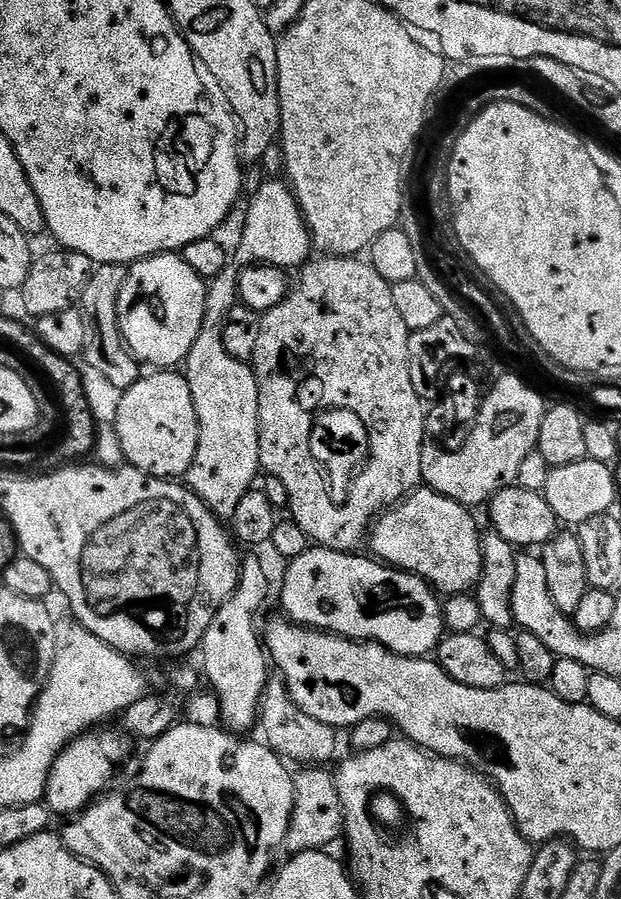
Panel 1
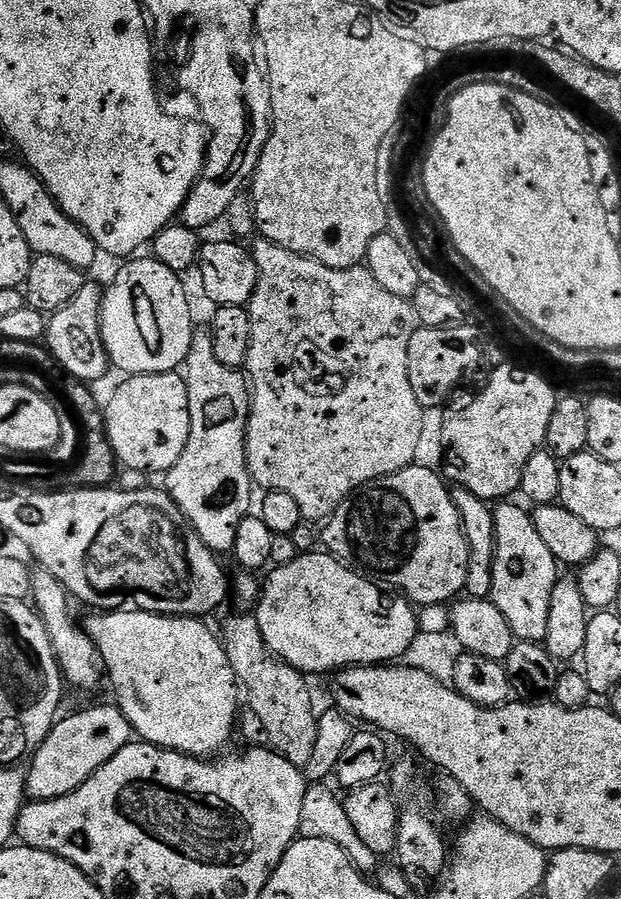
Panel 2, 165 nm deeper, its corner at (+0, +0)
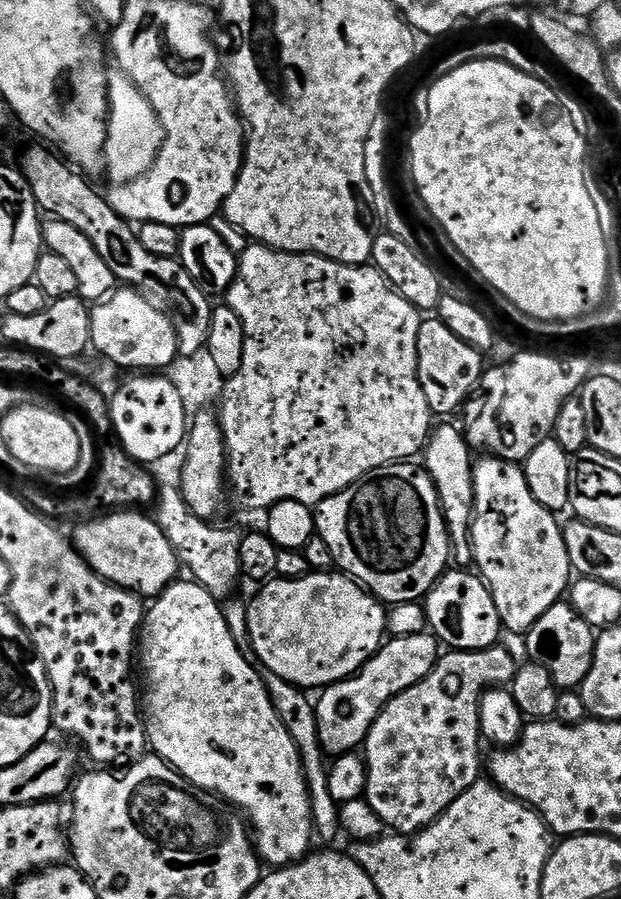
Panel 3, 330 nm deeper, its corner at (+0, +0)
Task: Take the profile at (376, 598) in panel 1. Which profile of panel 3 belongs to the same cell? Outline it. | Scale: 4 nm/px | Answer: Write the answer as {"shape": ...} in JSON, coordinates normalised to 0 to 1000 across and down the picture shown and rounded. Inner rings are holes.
{"shape":[[[546,634],[498,635],[478,645],[440,643],[420,654],[396,672],[411,733],[475,765],[520,768],[530,761],[559,756],[620,715],[620,673],[586,651]]]}

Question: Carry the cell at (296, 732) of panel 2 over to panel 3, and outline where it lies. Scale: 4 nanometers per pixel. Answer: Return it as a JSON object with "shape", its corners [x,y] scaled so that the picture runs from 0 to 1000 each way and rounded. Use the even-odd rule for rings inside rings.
{"shape":[[[256,543],[251,555],[254,572],[250,580],[258,588],[267,594],[269,601],[283,611],[283,618],[291,628],[308,635],[308,642],[317,648],[327,651],[343,665],[353,669],[369,666],[383,645],[390,643],[388,637],[388,598],[391,593],[374,587],[341,587],[337,580],[317,576],[317,573],[304,567],[296,554],[287,554],[290,545],[277,543]]]}

